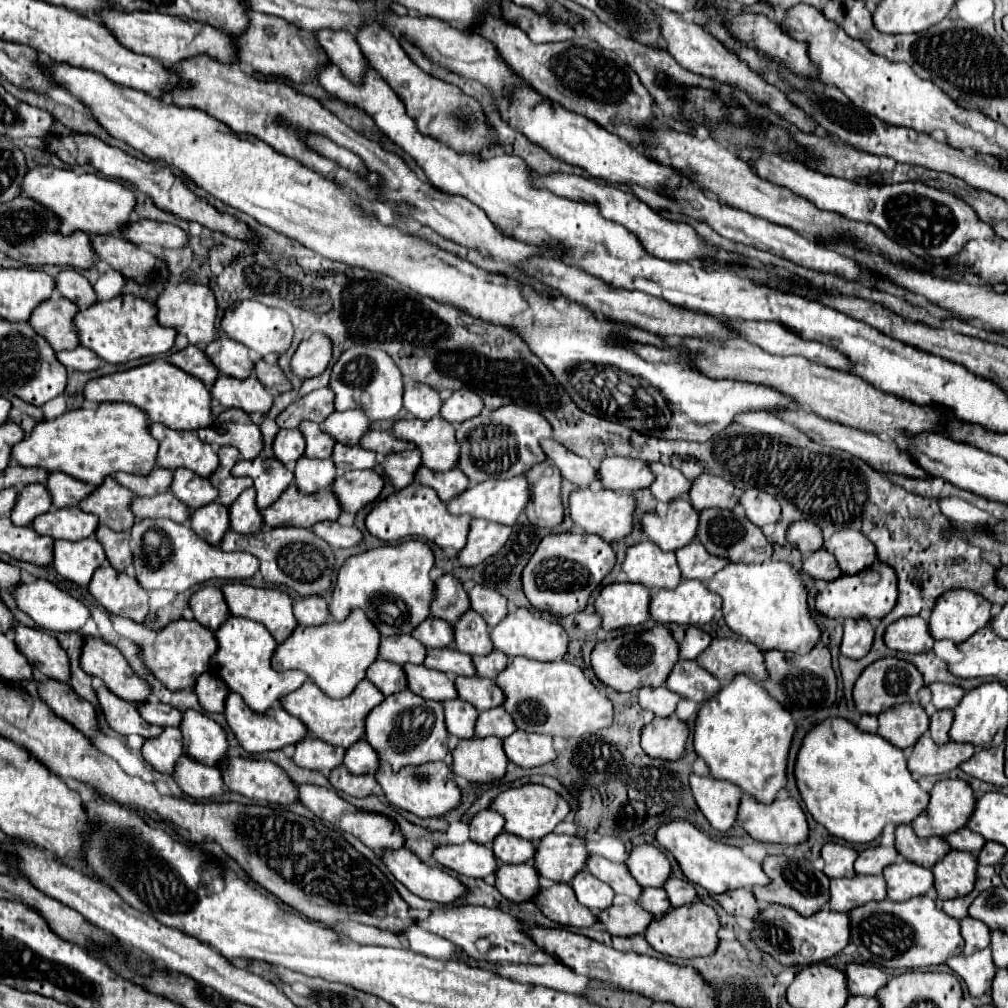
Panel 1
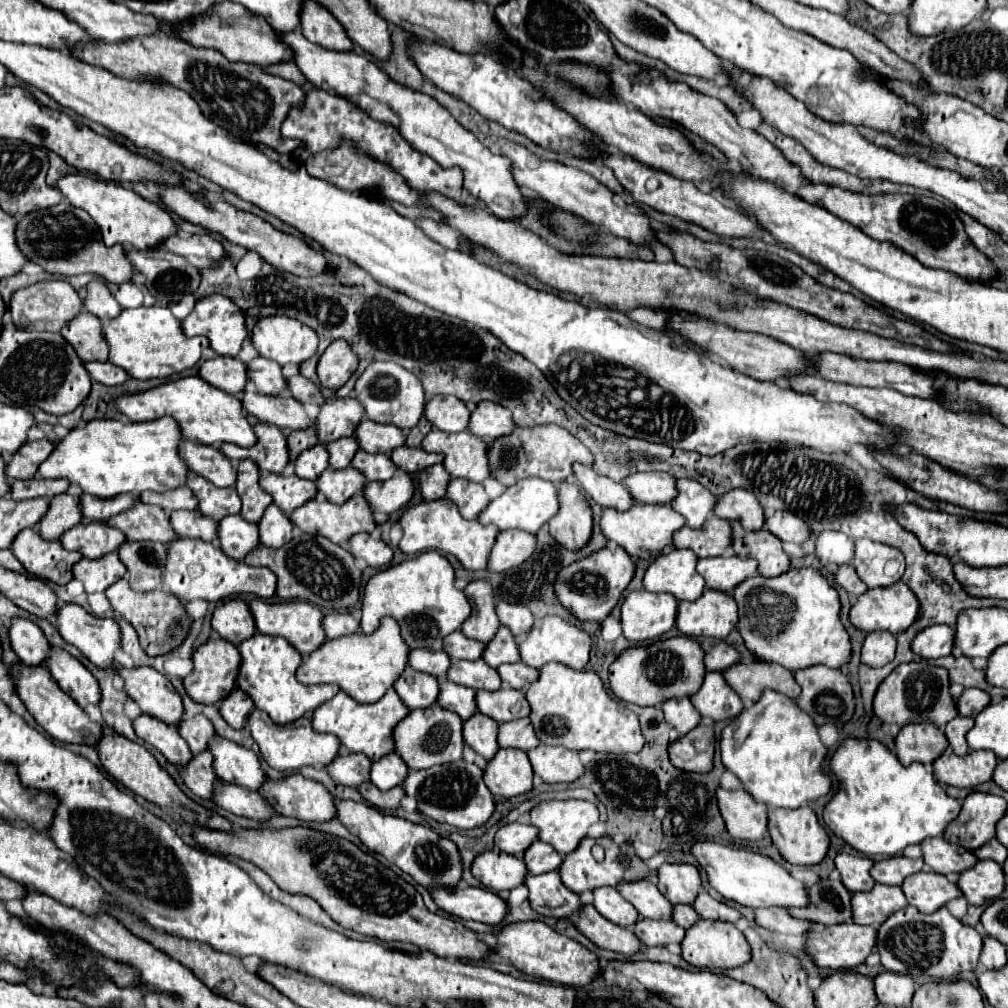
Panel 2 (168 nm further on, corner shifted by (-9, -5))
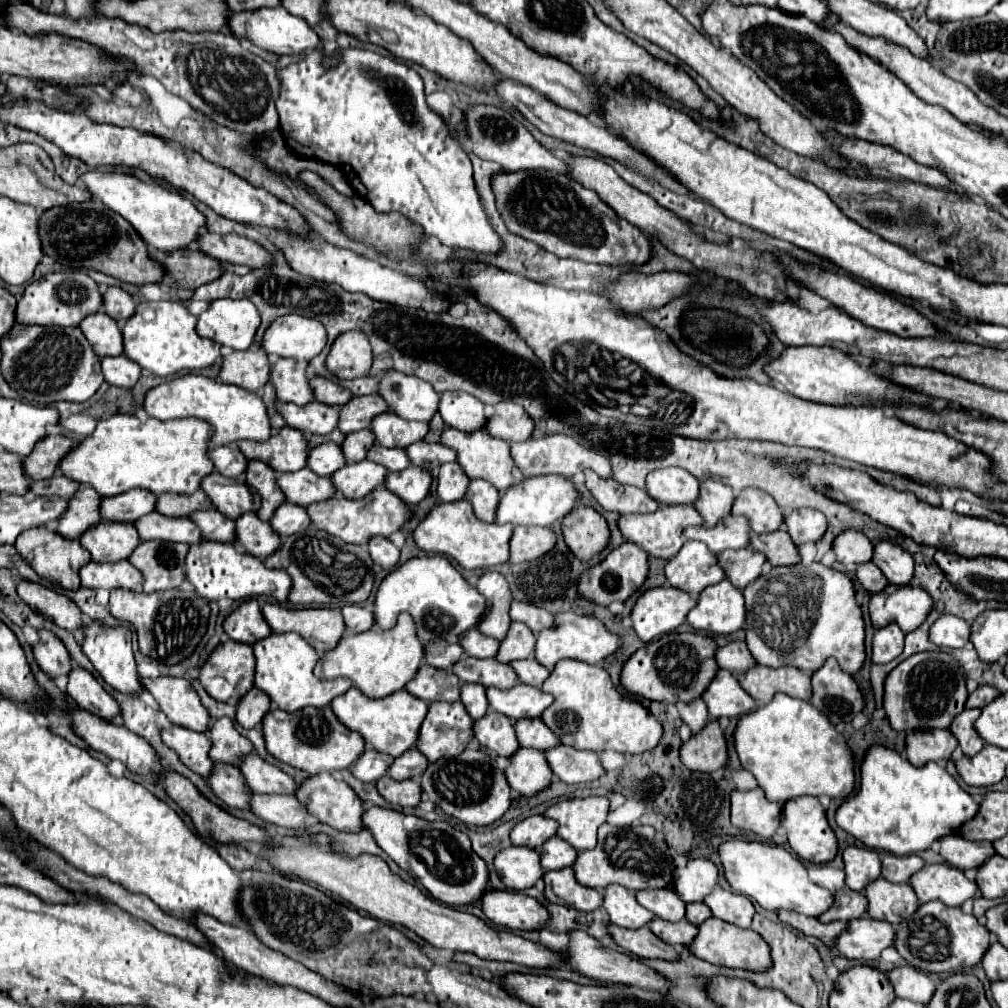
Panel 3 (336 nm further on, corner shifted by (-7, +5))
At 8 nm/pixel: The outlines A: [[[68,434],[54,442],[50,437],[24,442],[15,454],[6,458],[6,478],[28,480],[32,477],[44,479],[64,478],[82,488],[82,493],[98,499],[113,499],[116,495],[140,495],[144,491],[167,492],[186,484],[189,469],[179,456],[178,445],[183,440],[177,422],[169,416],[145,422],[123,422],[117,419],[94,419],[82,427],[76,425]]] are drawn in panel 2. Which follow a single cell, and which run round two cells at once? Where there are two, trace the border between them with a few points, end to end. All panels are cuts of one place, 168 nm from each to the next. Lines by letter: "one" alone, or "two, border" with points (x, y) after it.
A: two, border (55, 442), (49, 454), (37, 466), (36, 475)

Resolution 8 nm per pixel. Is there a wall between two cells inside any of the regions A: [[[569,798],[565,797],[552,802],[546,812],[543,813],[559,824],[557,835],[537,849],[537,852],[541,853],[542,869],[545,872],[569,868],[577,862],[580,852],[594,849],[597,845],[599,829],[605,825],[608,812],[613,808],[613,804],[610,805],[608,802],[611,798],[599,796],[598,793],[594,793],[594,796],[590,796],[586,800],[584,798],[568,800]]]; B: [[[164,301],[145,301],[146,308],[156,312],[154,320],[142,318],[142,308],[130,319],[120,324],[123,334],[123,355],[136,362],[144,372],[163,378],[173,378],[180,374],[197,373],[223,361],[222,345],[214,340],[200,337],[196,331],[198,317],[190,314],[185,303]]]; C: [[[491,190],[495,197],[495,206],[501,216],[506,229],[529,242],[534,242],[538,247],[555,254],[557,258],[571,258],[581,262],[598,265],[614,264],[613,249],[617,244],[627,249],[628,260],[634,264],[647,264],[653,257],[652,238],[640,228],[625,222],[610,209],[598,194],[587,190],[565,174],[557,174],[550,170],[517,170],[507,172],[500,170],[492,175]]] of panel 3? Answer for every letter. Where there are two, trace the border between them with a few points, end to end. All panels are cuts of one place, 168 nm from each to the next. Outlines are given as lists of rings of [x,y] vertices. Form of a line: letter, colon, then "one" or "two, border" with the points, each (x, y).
A: two, border (557, 835), (567, 841), (578, 853)
B: one
C: one

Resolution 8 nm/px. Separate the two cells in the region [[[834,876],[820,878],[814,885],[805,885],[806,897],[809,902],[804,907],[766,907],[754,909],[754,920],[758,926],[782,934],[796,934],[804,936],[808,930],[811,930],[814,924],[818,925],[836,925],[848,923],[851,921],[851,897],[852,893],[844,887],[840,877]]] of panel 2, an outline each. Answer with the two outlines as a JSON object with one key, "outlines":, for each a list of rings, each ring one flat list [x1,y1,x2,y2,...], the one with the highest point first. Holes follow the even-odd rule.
{"outlines":[[[840,877,820,878,814,885,805,885,809,902,804,907,785,907,790,916,818,925,836,925,851,921,852,893]],[[773,906,754,909,754,920,758,926,782,934,804,936,811,930,813,923,790,916,785,907]]]}

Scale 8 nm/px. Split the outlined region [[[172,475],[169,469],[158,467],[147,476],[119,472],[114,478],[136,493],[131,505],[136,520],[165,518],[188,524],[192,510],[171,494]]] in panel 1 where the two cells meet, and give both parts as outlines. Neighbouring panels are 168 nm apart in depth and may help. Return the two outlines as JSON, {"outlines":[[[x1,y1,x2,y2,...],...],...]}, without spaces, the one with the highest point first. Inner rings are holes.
{"outlines":[[[158,467,147,476,119,472,114,478,120,485,136,493,136,497,151,497,170,492,172,475,169,469]],[[165,492,151,497,136,497,131,509,136,520,165,518,175,520,175,523,188,524,192,513,189,507,176,499,171,492]]]}

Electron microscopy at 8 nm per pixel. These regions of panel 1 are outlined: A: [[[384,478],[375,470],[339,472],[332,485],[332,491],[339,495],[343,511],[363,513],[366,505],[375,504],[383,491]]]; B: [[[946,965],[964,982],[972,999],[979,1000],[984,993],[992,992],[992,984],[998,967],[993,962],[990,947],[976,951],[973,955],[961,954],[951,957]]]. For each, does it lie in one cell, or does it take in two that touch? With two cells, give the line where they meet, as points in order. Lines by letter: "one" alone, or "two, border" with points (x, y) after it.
A: one
B: one

